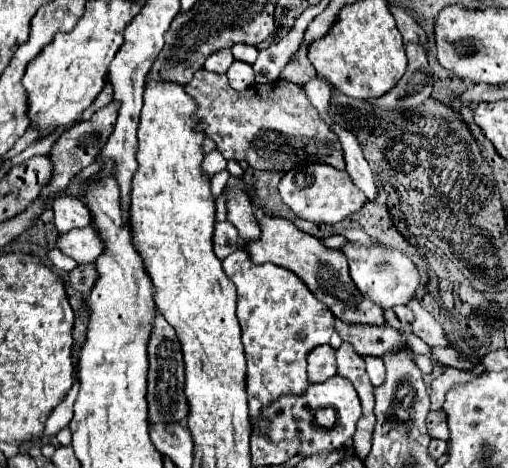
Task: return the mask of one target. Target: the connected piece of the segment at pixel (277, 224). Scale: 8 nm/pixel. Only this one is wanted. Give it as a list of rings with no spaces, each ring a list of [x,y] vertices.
[[[263,214],[259,218],[259,228],[261,228],[261,238],[257,238],[257,240],[249,242],[249,246],[245,246],[247,254],[251,256],[251,260],[255,264],[271,262],[271,264],[277,264],[281,268],[295,272],[311,288],[315,298],[319,298],[343,322],[385,324],[383,310],[379,306],[375,306],[373,302],[365,300],[359,294],[359,290],[355,288],[355,284],[349,276],[347,258],[341,250],[327,248],[321,238],[299,230],[291,220],[285,220],[285,218],[279,218],[279,216]]]

